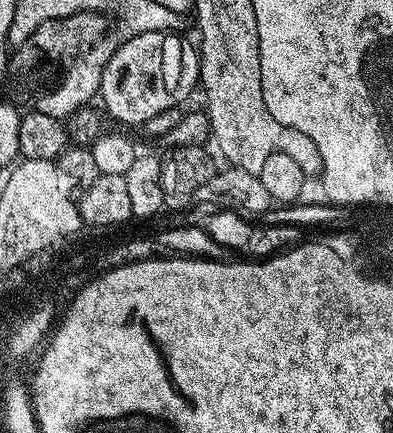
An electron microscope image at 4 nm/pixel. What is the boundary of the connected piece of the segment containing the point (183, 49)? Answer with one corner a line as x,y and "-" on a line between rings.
174,31
169,32
146,32
140,36
133,36
127,38
120,46
112,57
109,58
108,64
105,66
103,77
101,78
101,84
98,95
103,98
103,104
107,107
107,112
115,120
120,120
123,124
135,124
135,126
142,126
149,118
153,118
157,114
161,114
161,110
169,110
170,108
180,107
184,102
183,99
190,94
191,91
196,91
199,84
199,53
194,43
190,44
187,40
182,40
181,37
175,36

